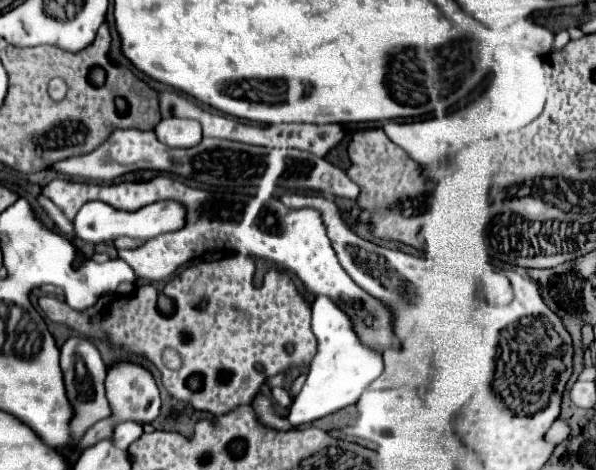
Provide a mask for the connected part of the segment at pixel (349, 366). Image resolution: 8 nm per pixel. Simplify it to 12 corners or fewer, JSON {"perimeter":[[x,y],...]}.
{"perimeter":[[329,296],[313,302],[319,346],[289,406],[293,426],[355,404],[383,372]]}

